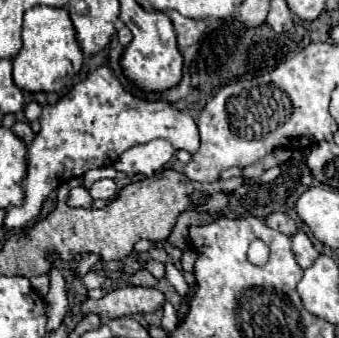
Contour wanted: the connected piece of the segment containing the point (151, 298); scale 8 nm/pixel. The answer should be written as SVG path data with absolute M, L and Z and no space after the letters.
M120 287L112 293L106 293L102 299L86 299L80 305L84 315L96 313L100 319L116 319L120 315L134 313L152 313L164 303L164 295L158 289L150 287Z

